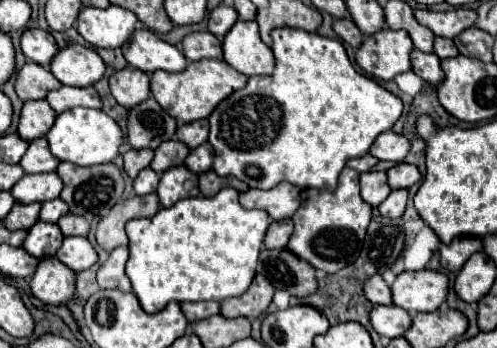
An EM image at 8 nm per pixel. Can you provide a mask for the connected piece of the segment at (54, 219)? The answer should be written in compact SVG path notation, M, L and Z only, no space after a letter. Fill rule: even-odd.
M52 199L42 203L42 211L40 211L40 219L48 221L48 223L58 223L58 219L62 215L68 213L68 205L62 199Z

